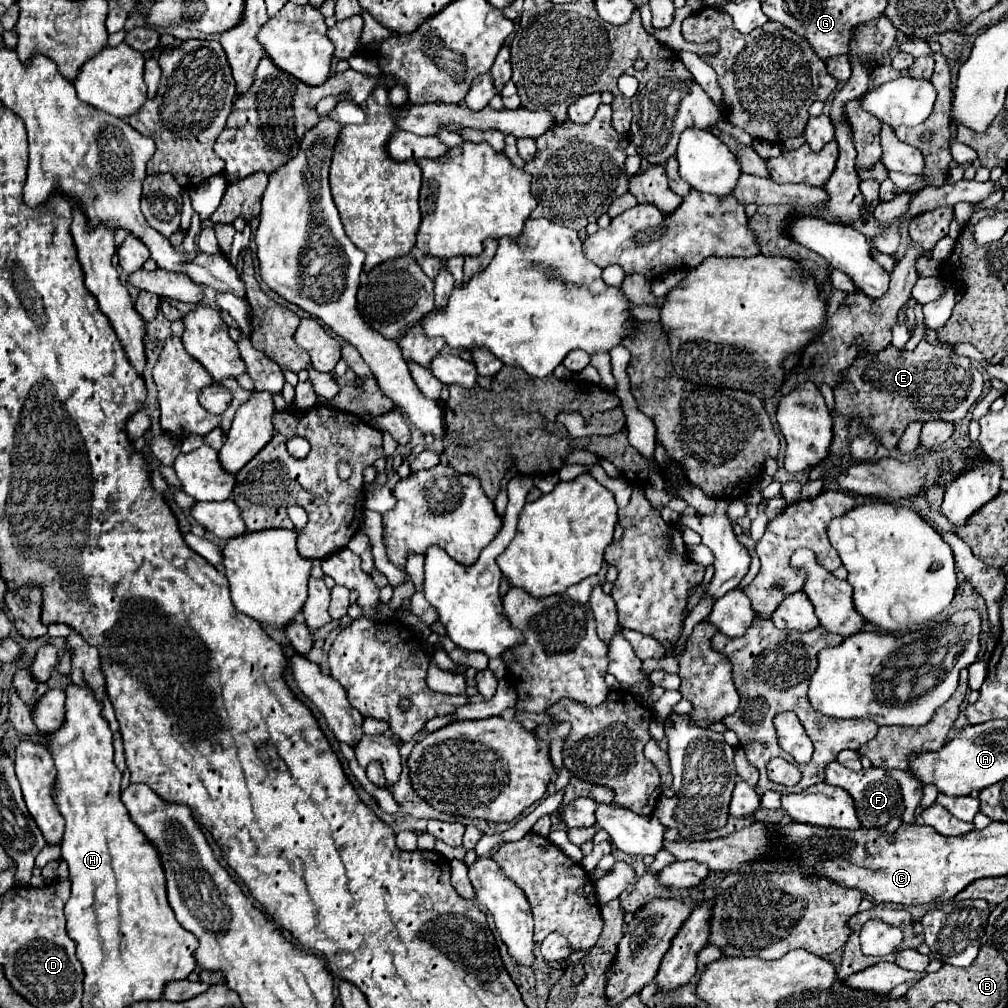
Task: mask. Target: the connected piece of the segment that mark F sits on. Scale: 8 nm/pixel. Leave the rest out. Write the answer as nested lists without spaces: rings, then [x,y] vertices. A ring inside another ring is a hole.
[[[837,761],[827,765],[827,783],[843,787],[855,801],[855,811],[863,827],[885,827],[893,817],[901,817],[905,813],[905,803],[901,795],[901,787],[895,779],[891,779],[885,769],[863,769],[863,771],[851,771]]]

